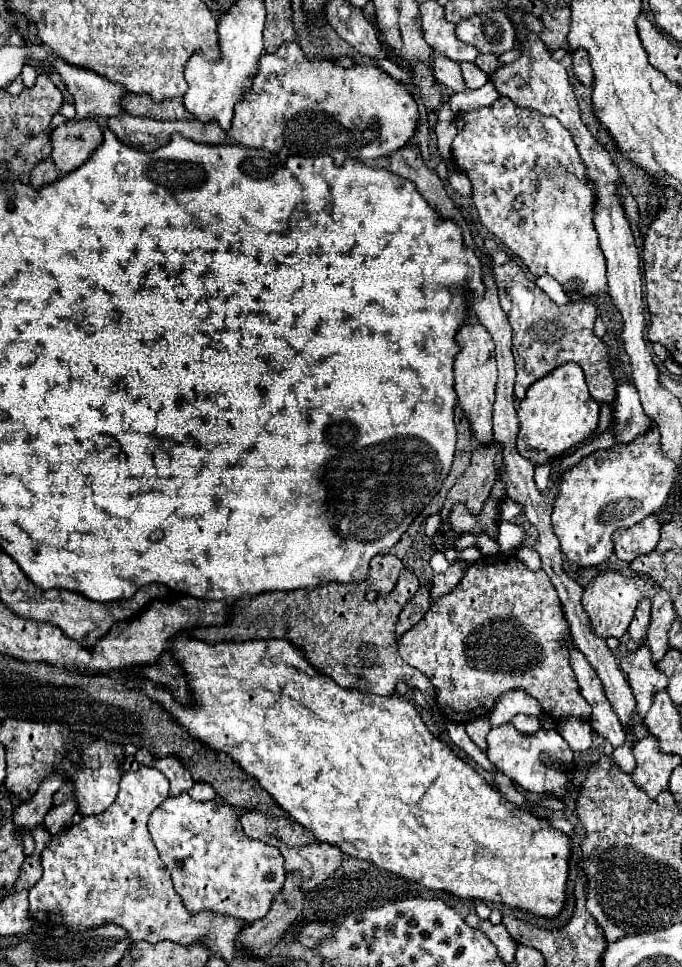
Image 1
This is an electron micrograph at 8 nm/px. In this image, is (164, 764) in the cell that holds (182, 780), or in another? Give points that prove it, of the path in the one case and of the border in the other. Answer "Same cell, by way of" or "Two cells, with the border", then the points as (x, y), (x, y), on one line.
Same cell, by way of (178, 769)

